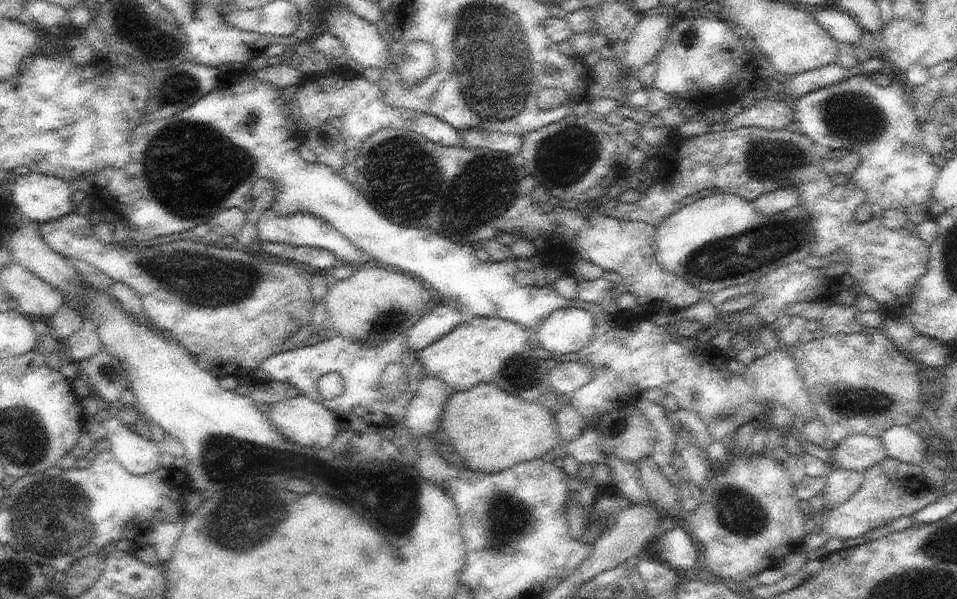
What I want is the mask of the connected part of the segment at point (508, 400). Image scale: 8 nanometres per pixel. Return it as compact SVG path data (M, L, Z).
M480 383L468 390L452 393L448 404L445 405L439 430L450 438L450 443L470 470L501 473L514 468L517 464L542 458L552 450L561 454L565 448L565 440L558 427L556 415L539 400L525 401L519 396L498 388L496 384Z

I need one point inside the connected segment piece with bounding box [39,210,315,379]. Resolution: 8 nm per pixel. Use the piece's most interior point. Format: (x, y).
(231, 310)

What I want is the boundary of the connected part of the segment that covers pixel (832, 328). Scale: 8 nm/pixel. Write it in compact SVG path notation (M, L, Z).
M830 305L821 318L818 328L826 335L850 334L862 330L862 323L856 320L857 308L853 305Z

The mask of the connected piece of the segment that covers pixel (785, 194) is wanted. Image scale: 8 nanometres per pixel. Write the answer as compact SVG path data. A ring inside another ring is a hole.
M797 184L780 186L778 189L762 193L754 202L756 210L765 217L789 211L798 204L800 198Z

